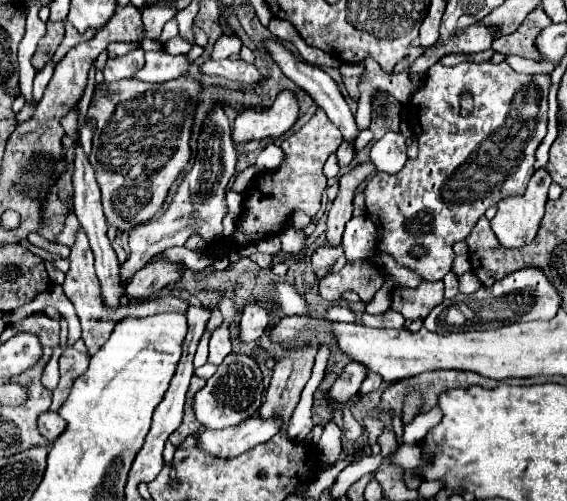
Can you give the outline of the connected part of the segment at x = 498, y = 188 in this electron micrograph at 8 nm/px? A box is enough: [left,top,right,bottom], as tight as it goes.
[363,60,551,282]

